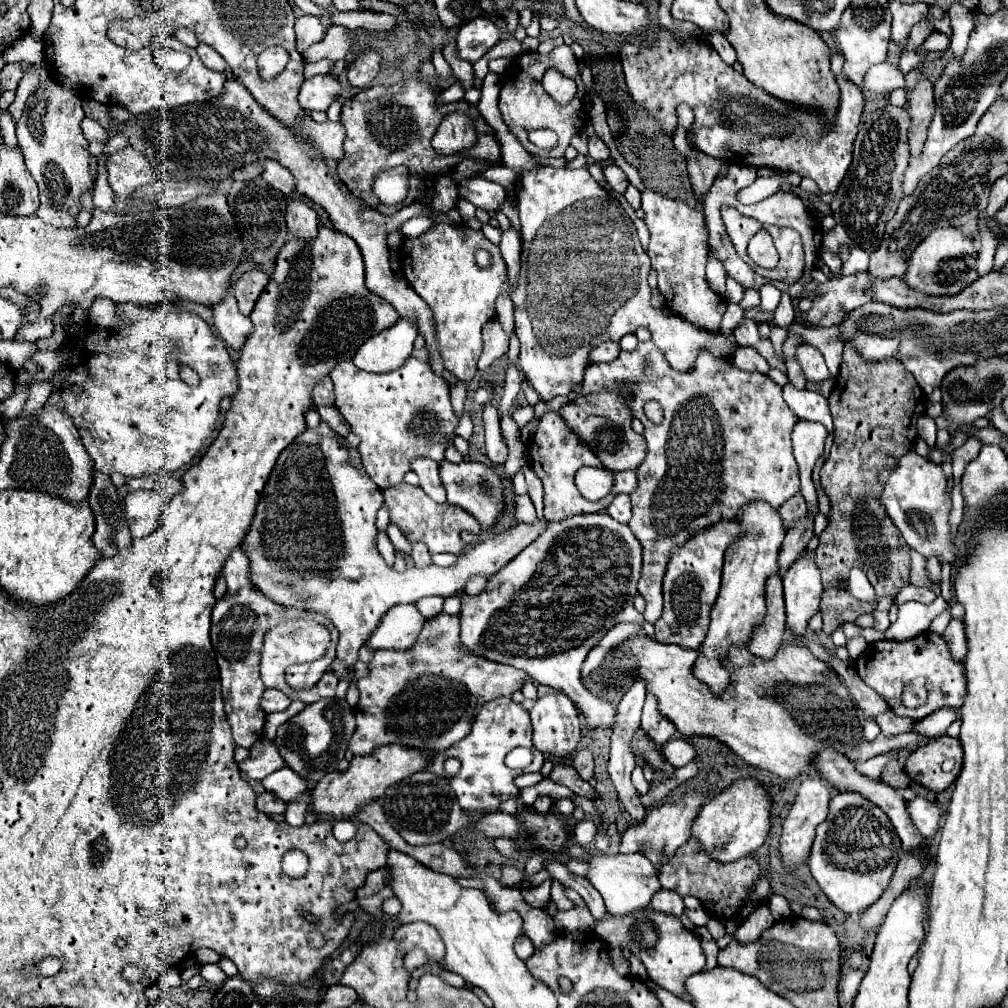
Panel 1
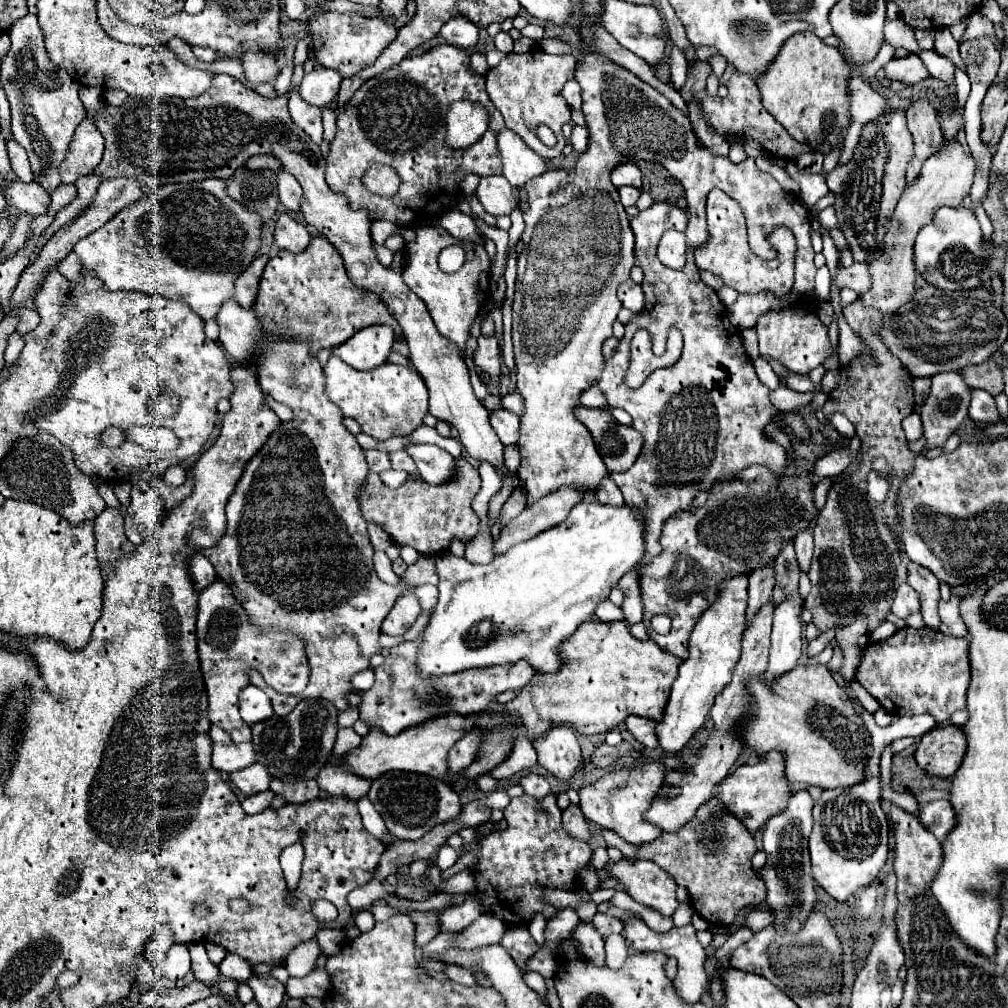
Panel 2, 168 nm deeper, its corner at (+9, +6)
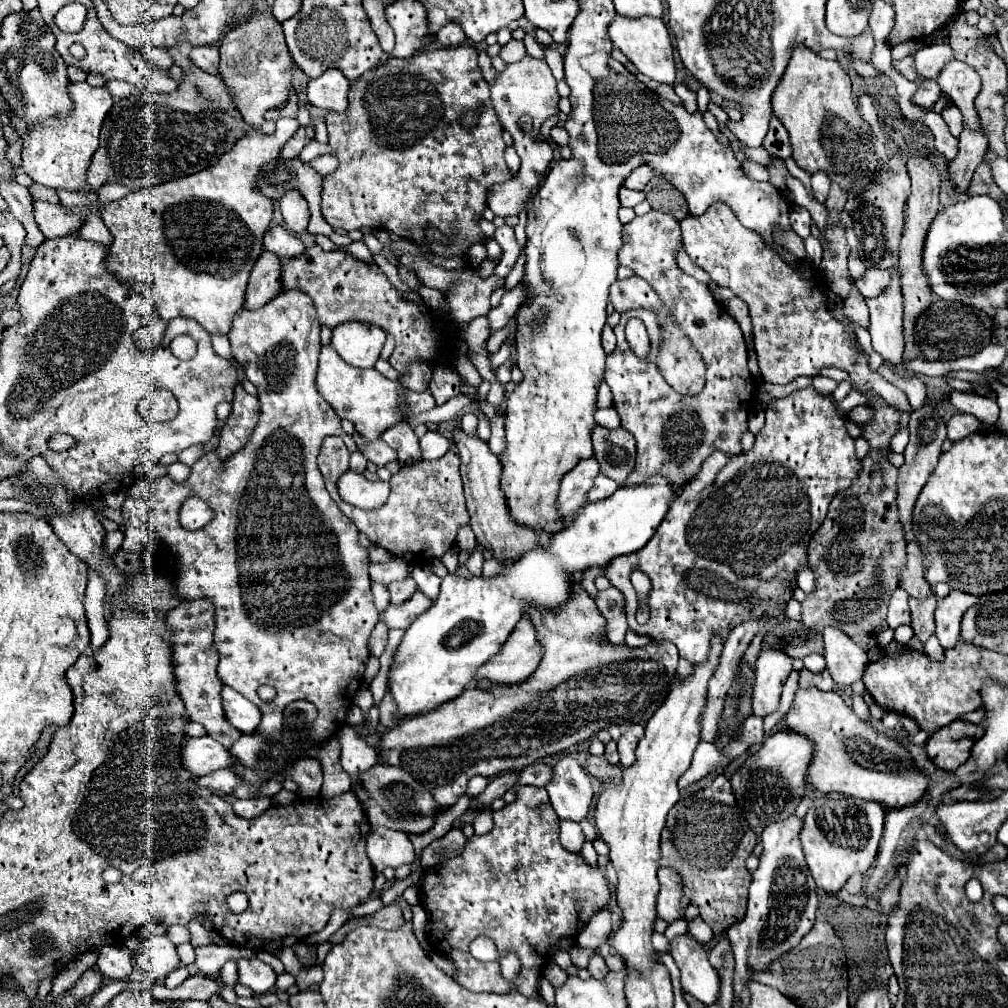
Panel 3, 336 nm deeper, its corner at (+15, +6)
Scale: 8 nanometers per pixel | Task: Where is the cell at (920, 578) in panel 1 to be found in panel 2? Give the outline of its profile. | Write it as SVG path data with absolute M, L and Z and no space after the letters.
M909 564L909 578L907 584L919 594L921 600L921 614L925 620L925 626L931 626L933 630L939 628L939 614L937 614L937 604L939 604L939 580L935 578L933 572L919 564Z

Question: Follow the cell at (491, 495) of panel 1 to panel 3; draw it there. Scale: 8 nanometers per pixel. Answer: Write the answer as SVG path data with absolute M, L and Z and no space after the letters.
M407 422L391 426L389 430L385 430L385 434L381 438L399 454L401 466L413 466L413 464L423 462L419 438L415 436L413 428Z

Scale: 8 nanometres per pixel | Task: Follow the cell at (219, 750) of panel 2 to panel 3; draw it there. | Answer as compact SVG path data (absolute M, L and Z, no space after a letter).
M209 736L189 738L185 744L185 766L189 766L195 776L205 776L219 768L233 766L233 758L221 742Z

